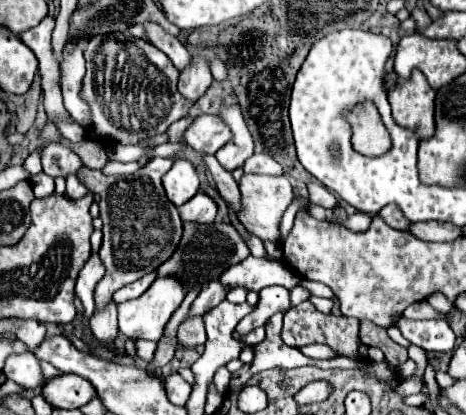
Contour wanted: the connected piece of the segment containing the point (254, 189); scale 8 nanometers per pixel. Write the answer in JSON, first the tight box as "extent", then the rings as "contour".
{"extent":[237,175,295,241],"contour":[[[243,175],[241,183],[241,211],[237,213],[241,225],[255,237],[263,241],[279,241],[279,225],[285,209],[291,205],[295,193],[287,177],[267,177],[267,175]]]}

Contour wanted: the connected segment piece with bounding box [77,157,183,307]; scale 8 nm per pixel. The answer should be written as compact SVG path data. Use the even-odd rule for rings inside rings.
M155 157L129 177L105 177L101 171L89 167L81 167L77 171L77 179L89 191L95 191L101 197L103 243L99 255L103 265L107 267L107 273L95 289L97 307L105 307L105 303L109 303L109 297L125 283L131 283L141 275L155 271L177 249L183 235L183 223L177 207L167 199L161 185L161 177L171 169L173 161L175 159Z

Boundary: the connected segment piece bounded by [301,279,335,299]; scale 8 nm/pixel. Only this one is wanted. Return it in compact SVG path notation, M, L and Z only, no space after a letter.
M303 279L301 285L307 287L307 289L309 289L313 295L317 295L317 297L329 297L329 299L335 297L333 291L331 291L327 285L323 285L323 283L315 283L315 281L307 281L307 279Z

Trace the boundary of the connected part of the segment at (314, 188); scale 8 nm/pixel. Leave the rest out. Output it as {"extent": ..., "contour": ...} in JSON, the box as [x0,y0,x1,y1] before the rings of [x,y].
{"extent":[307,183,335,207],"contour":[[[309,183],[307,185],[309,187],[309,197],[311,197],[311,203],[319,203],[319,205],[323,205],[323,207],[335,207],[335,199],[333,199],[333,195],[331,195],[331,191],[325,187],[325,185],[321,185],[321,183]]]}

